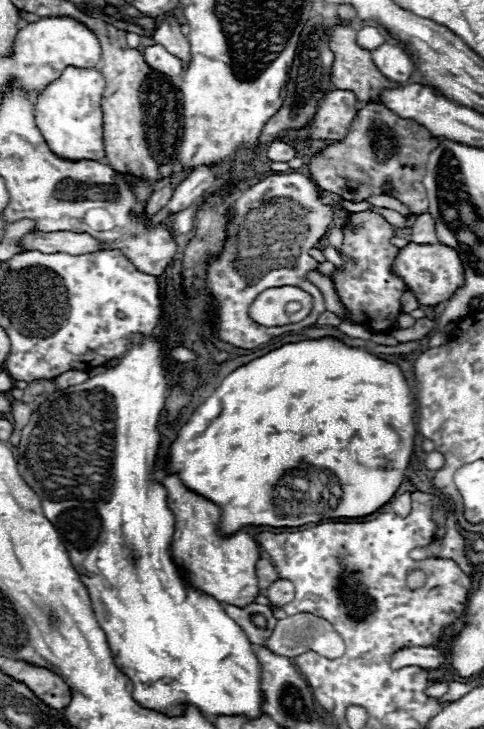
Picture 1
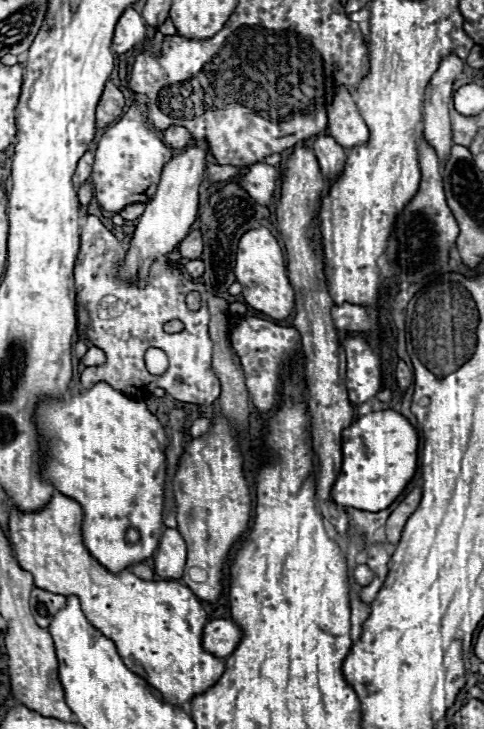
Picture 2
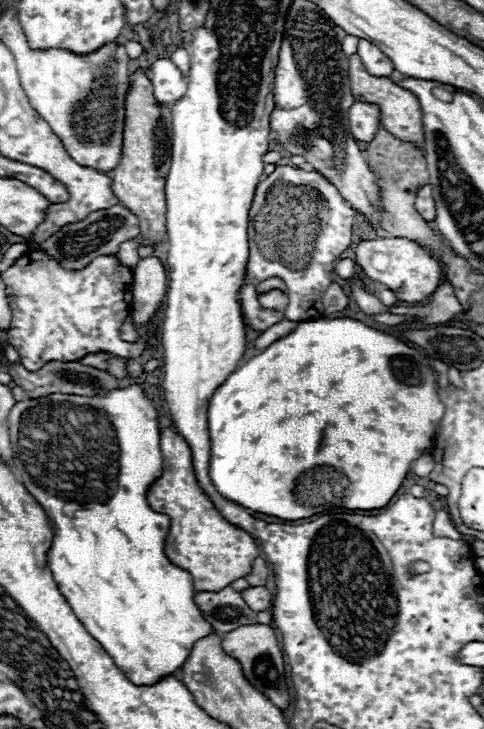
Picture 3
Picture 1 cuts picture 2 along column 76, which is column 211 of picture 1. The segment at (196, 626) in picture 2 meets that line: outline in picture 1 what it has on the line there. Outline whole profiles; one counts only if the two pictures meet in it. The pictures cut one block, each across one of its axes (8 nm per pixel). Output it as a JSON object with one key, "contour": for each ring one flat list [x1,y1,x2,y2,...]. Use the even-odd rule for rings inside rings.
{"contour":[[176,474,164,476,162,484,168,494,168,508,176,516,172,536,172,558,180,568,186,570,190,584,200,592,216,598,220,604,232,604,238,608,252,604,260,592,256,578,256,562,260,558,260,550,254,538,242,532,222,538,218,534,220,508,216,504,182,486]]}

